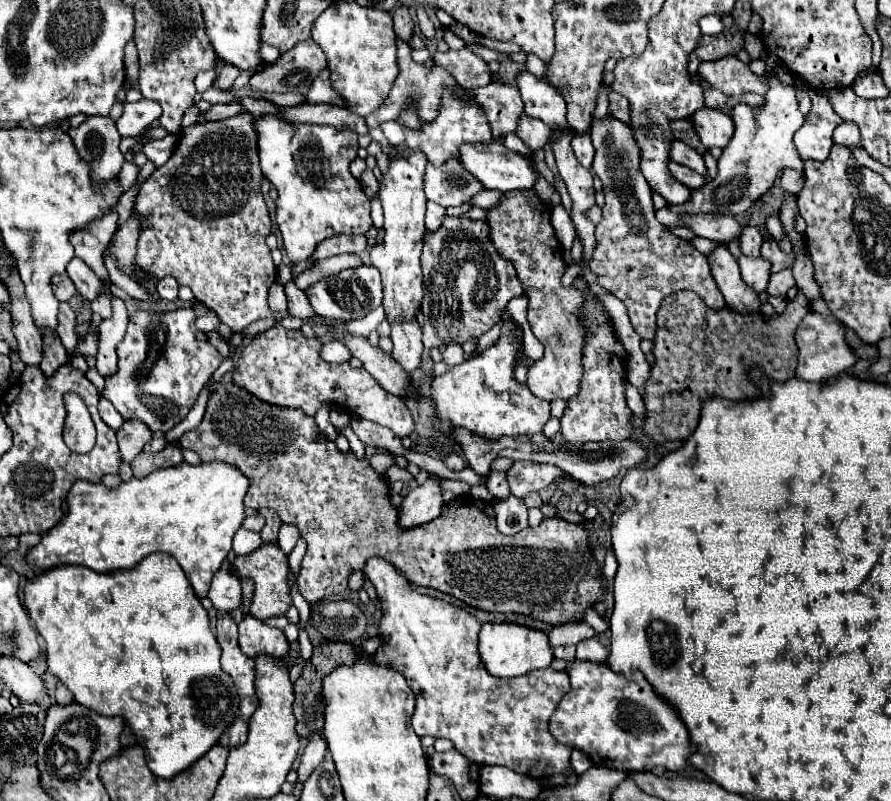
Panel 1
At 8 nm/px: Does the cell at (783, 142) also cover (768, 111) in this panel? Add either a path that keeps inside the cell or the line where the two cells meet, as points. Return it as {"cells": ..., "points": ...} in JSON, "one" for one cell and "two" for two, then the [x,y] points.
{"cells":"one","points":[[776,136]]}

